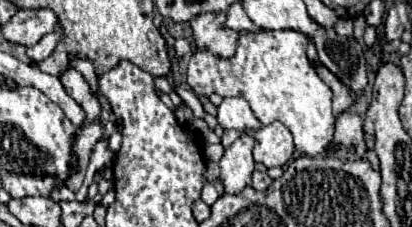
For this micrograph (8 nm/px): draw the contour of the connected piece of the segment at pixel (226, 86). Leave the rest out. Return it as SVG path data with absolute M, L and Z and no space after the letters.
M263 30L259 34L251 32L241 32L237 54L229 60L215 58L209 52L195 52L189 60L189 70L187 70L187 84L197 96L209 96L217 92L219 96L245 96L249 102L253 114L261 124L269 124L273 120L283 122L291 134L293 134L293 144L299 154L305 156L319 156L327 154L329 150L337 150L341 146L331 148L333 144L333 132L335 132L335 116L331 114L331 88L317 76L315 68L309 64L305 56L307 48L307 36L299 34L297 30Z

